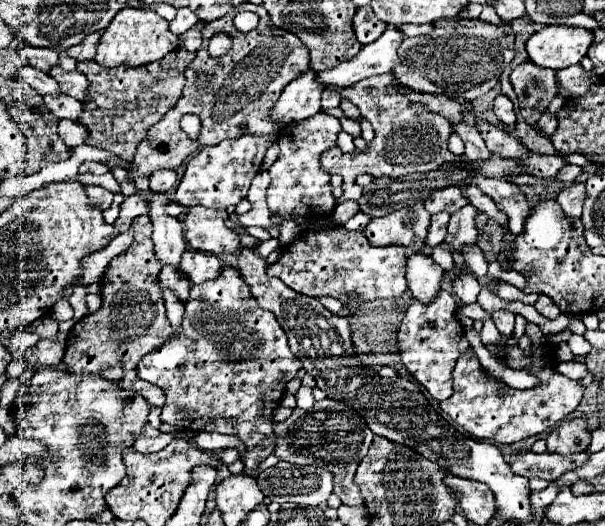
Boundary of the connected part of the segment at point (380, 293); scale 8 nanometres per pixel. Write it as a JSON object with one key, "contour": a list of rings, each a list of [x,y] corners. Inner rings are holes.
{"contour":[[[344,226],[305,233],[302,240],[297,238],[285,246],[281,258],[267,268],[269,276],[279,278],[299,294],[313,298],[331,296],[341,302],[373,302],[399,298],[407,290],[405,258],[409,248],[405,246],[373,246],[363,232],[345,230]],[[302,240],[307,246],[302,246]]]}

